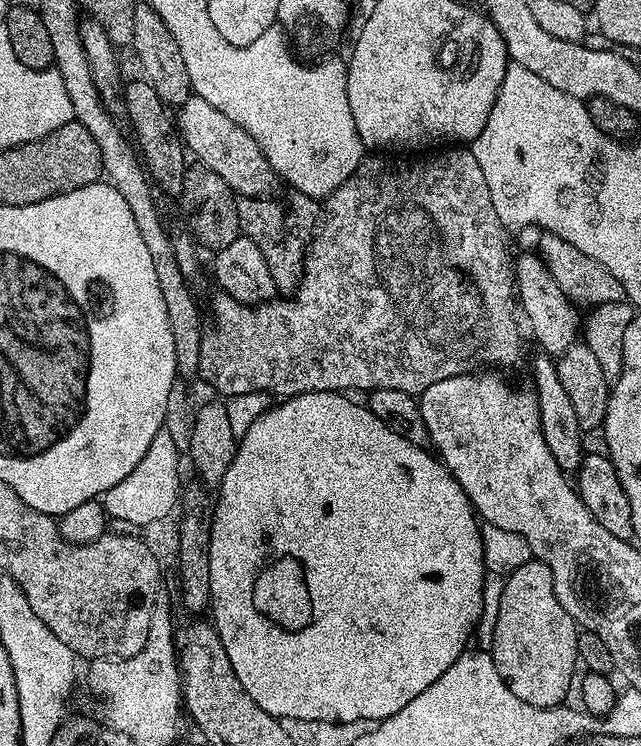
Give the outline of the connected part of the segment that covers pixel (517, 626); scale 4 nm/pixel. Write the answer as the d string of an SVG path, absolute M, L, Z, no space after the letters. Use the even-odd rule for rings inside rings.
M533 558L506 577L490 651L498 674L502 674L517 698L539 708L559 708L567 701L564 699L571 688L573 691L578 669L577 635L576 621L555 597L550 566Z

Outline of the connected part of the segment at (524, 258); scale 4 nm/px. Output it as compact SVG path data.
M520 254L518 256L520 256L520 257L518 257L517 260L516 260L516 257L515 257L515 260L514 260L514 271L515 271L515 274L516 274L516 295L518 297L519 307L522 309L523 319L526 321L526 324L527 324L526 319L528 319L528 324L529 324L530 327L532 327L533 338L536 339L537 342L540 343L542 347L544 347L544 348L541 348L541 349L543 349L543 351L545 353L547 353L547 355L549 355L553 358L559 358L560 355L562 355L563 352L565 352L566 349L568 347L570 347L570 345L572 345L574 343L577 343L578 337L581 335L582 320L581 320L580 316L579 316L579 318L576 317L576 312L578 312L577 305L574 305L574 304L569 302L569 300L566 298L566 294L562 290L562 286L558 286L558 282L554 282L554 274L550 274L550 270L548 269L547 266L544 265L544 261L540 259L539 255L536 255L536 254Z

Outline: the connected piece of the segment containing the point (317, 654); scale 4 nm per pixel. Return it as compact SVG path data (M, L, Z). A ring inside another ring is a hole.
M307 392L297 396L289 396L281 399L280 404L272 406L267 412L261 414L257 421L250 426L248 432L239 437L236 453L229 469L226 470L225 478L221 480L218 487L218 495L214 503L216 513L214 514L214 526L210 530L210 615L211 623L216 633L222 638L222 646L226 646L226 658L230 658L230 666L234 666L234 674L238 682L242 682L242 690L266 710L266 714L276 717L281 722L288 720L309 720L312 724L356 724L359 720L372 720L368 722L379 722L398 714L398 710L408 708L422 690L434 686L450 666L469 647L473 639L476 626L480 622L482 614L482 594L484 593L484 582L486 569L484 566L484 555L482 554L482 538L480 537L481 525L478 523L476 509L468 500L468 495L462 490L462 486L454 479L452 473L444 467L443 463L427 447L419 444L411 444L402 434L398 434L388 425L386 420L374 418L374 414L363 403L355 404L351 395L343 392Z

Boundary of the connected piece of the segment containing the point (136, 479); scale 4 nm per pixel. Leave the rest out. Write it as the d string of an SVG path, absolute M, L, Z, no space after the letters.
M162 430L158 434L154 434L154 442L150 442L146 454L142 454L142 462L138 462L138 466L134 466L134 470L130 470L130 474L126 474L126 478L122 478L122 482L118 482L118 486L114 486L109 492L104 493L102 503L109 517L113 521L121 520L124 524L156 524L159 520L166 519L171 512L173 515L178 504L178 497L182 492L180 450L182 454L181 445L180 448L176 445L175 438L168 433L168 430Z

